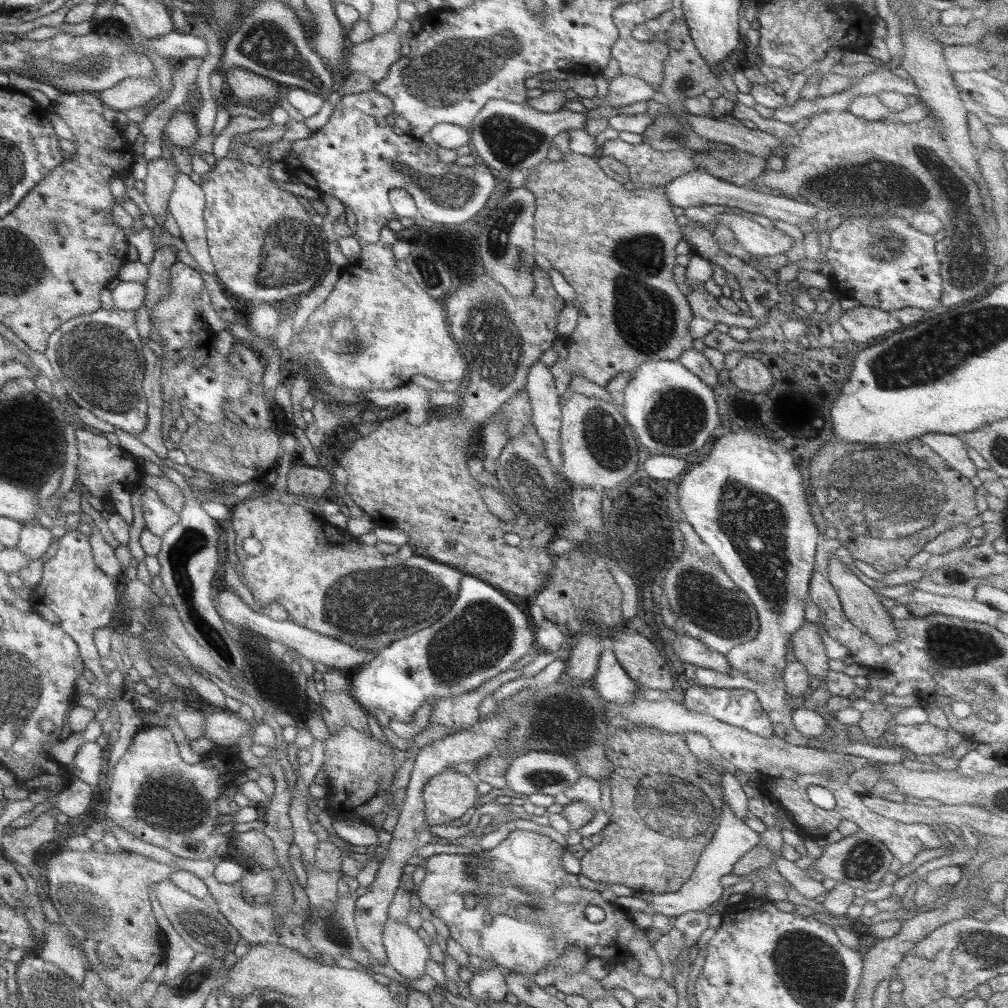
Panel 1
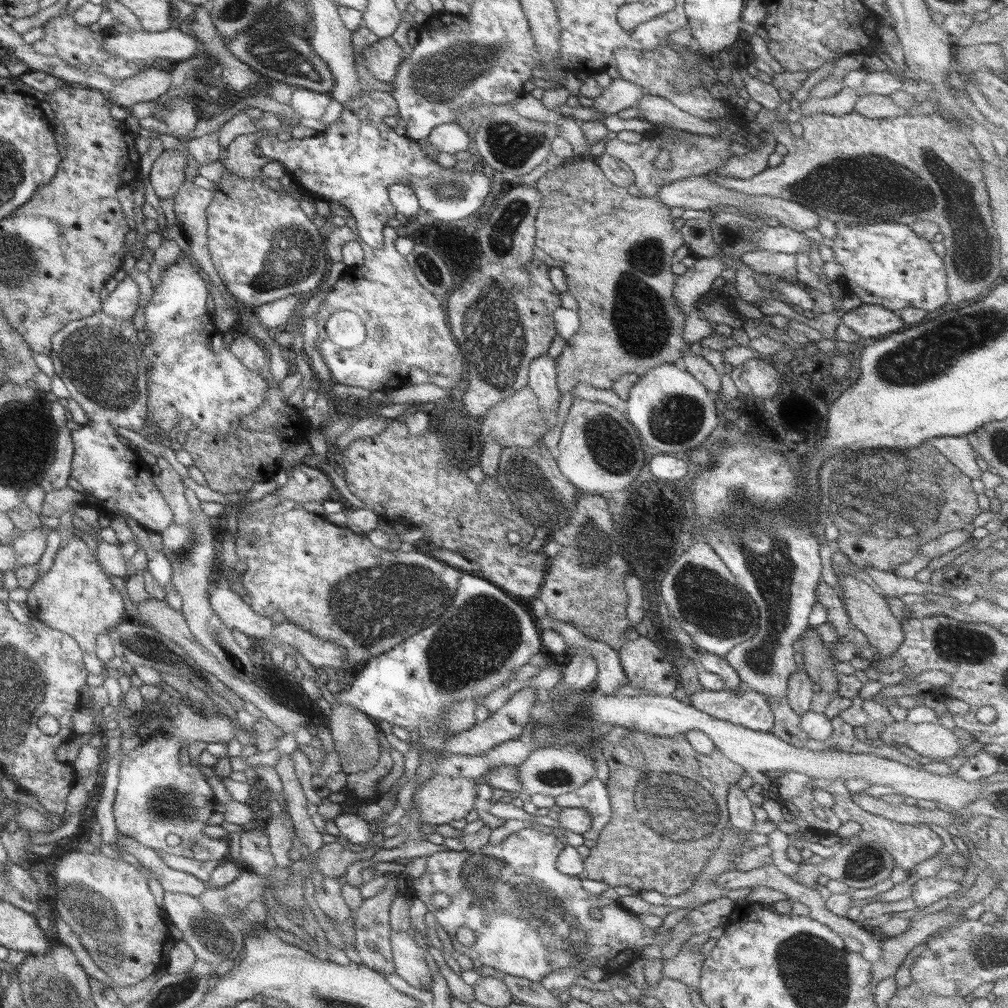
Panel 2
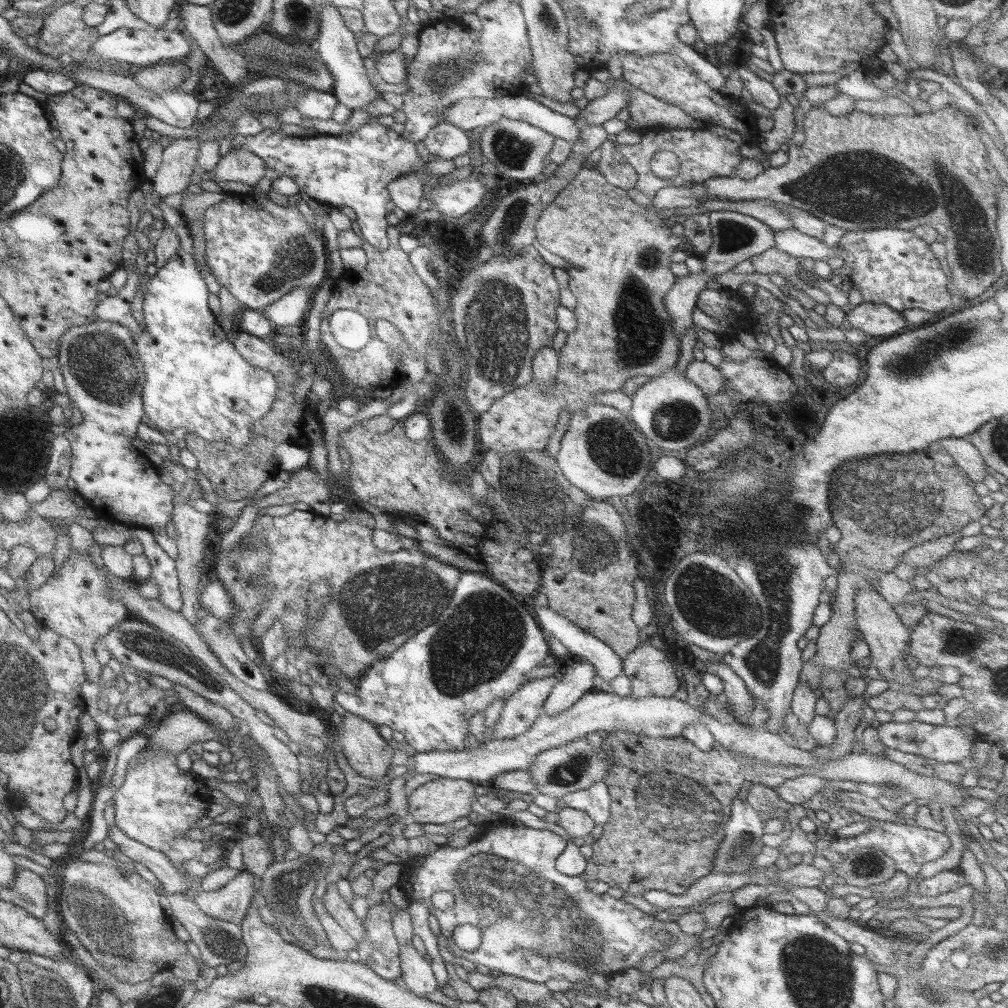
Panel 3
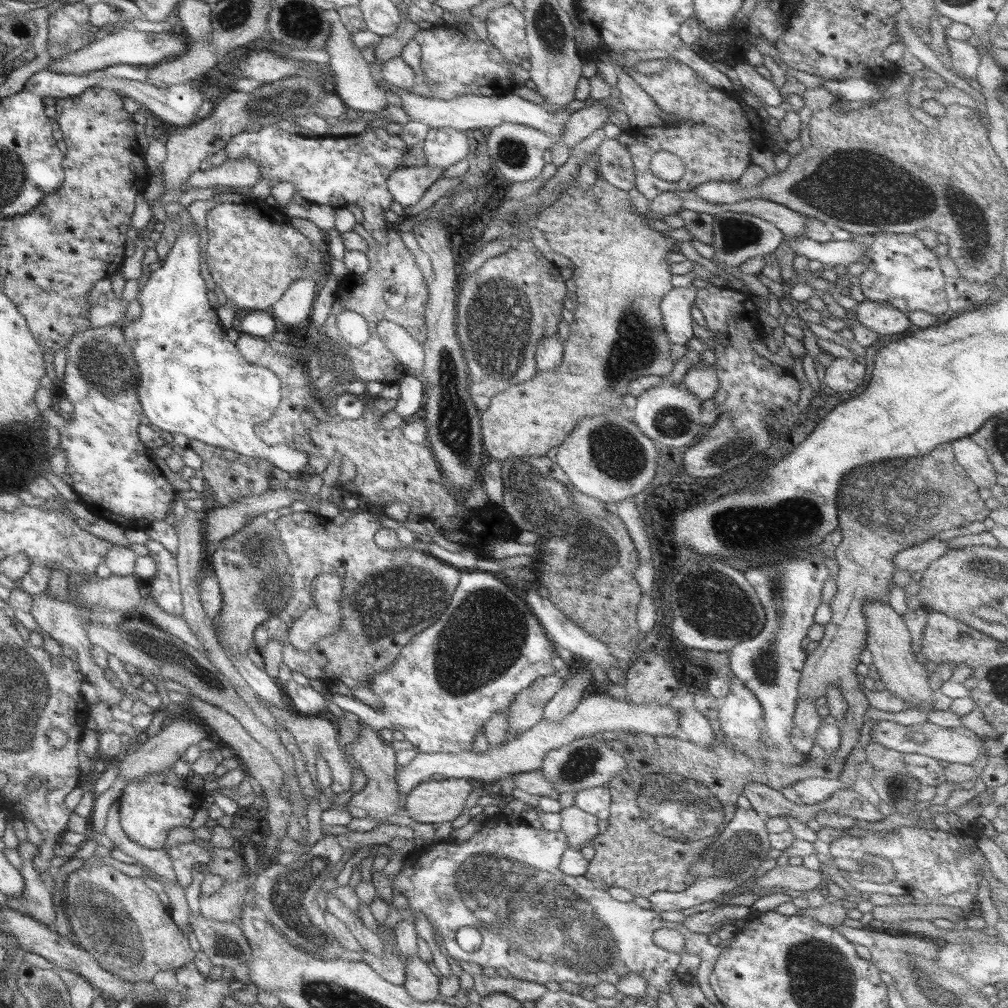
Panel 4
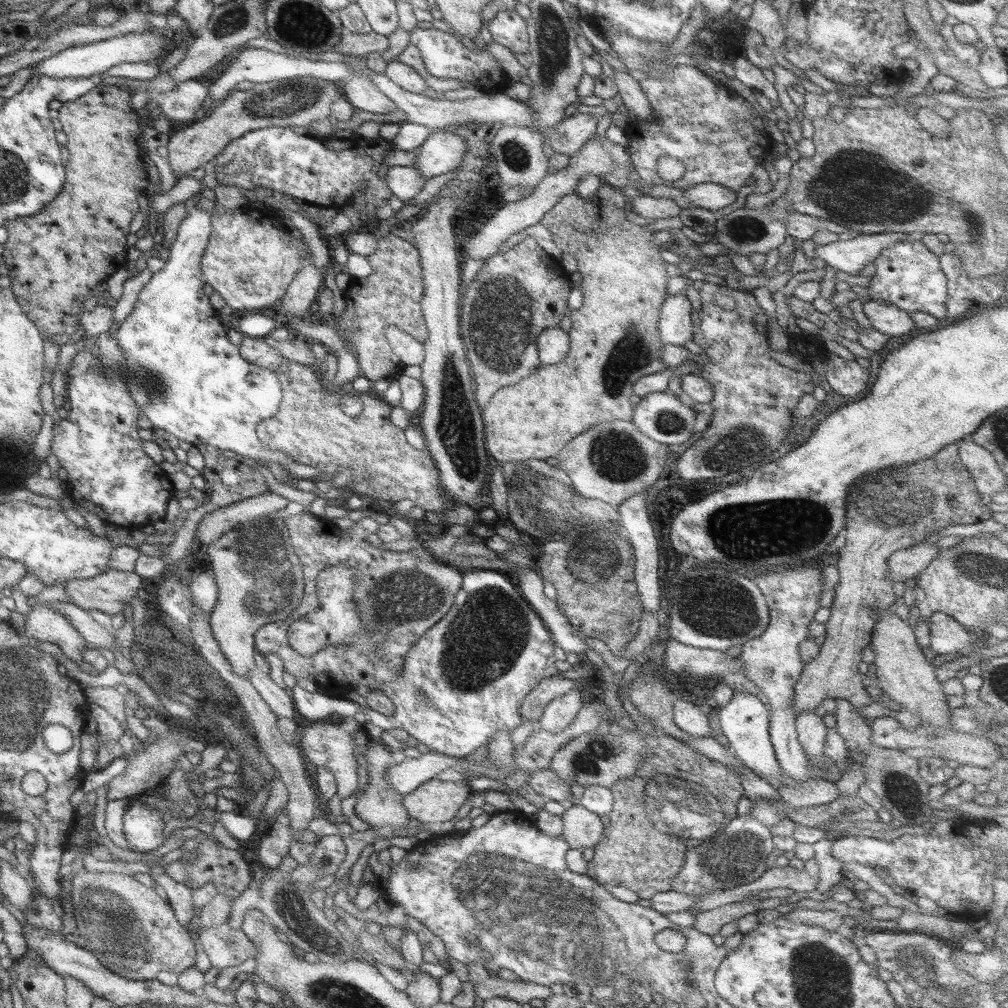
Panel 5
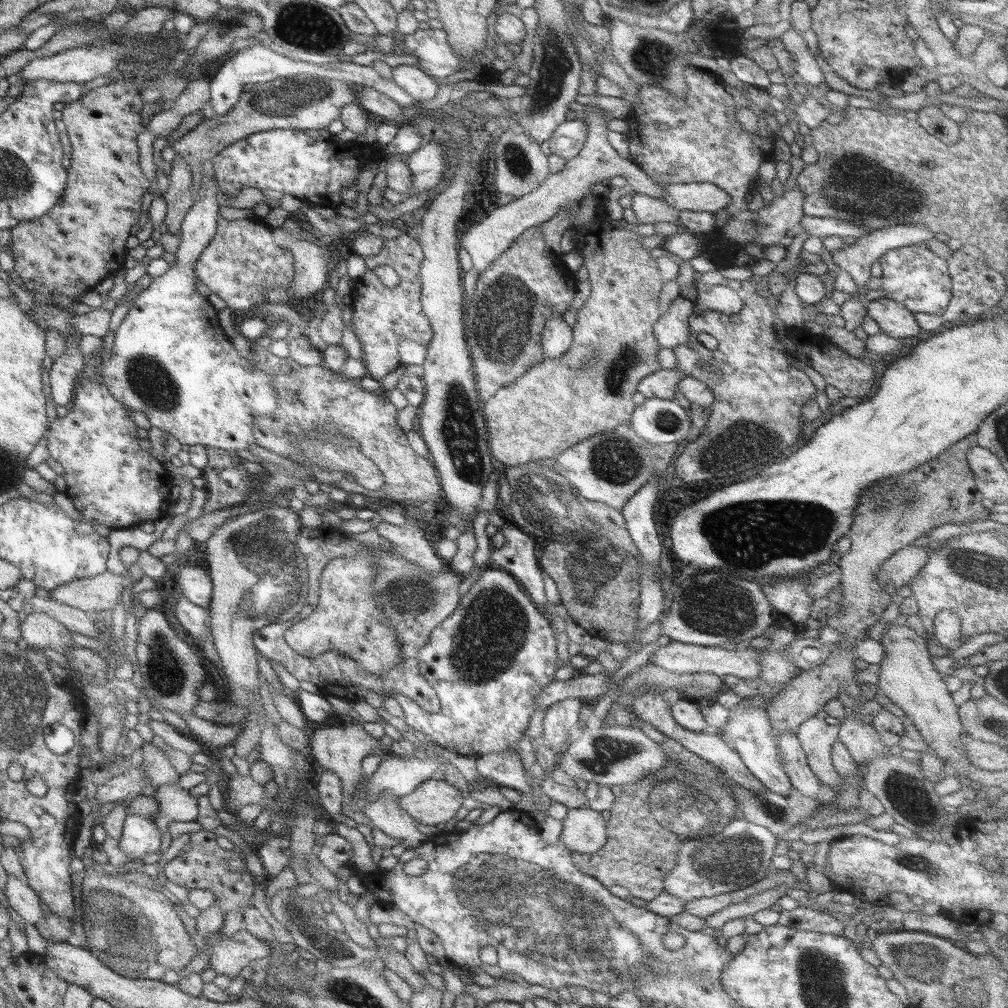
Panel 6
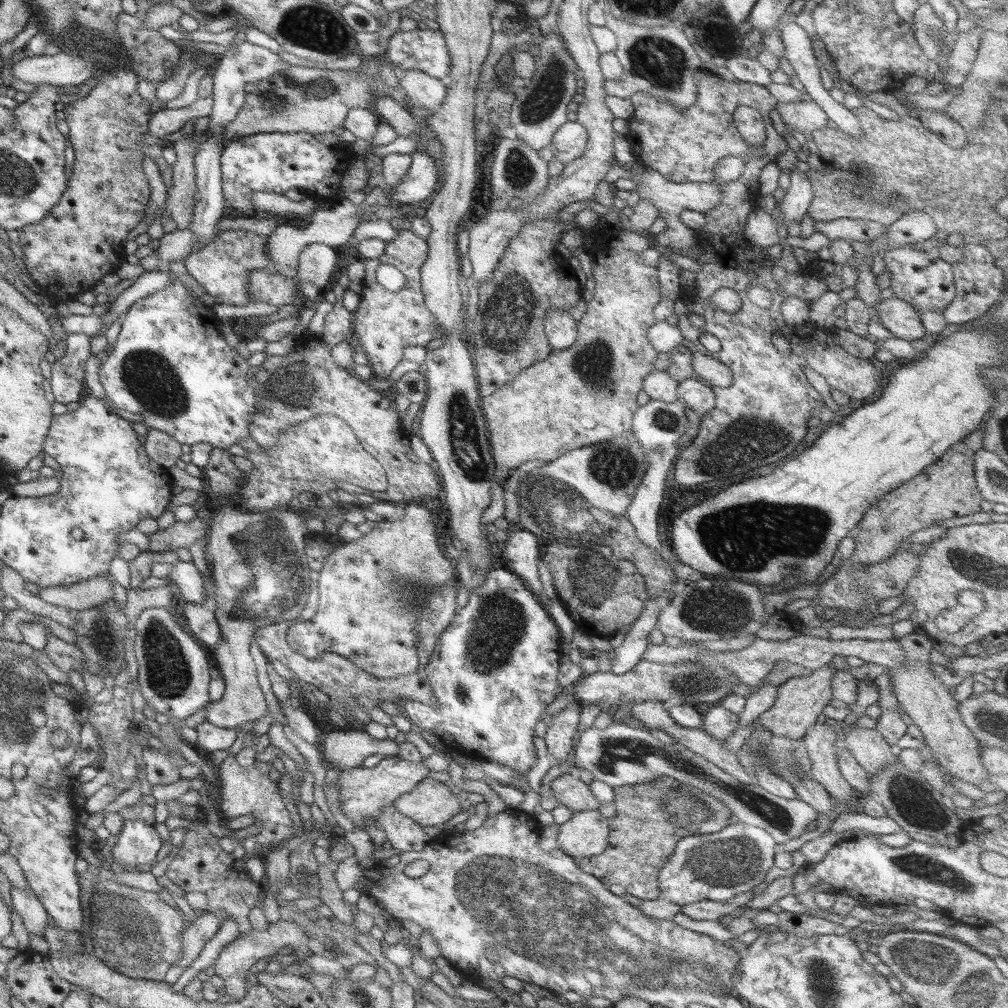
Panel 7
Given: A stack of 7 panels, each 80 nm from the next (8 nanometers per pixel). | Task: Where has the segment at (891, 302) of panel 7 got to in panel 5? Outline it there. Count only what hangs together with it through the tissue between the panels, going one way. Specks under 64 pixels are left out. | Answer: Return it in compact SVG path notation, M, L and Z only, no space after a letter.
M870 299L862 304L862 313L871 329L888 337L903 336L916 329L905 312L883 301Z

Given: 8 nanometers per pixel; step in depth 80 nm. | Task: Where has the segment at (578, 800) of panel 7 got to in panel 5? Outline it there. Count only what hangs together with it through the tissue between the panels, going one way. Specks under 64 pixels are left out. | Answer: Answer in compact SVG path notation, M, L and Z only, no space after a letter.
M551 769L531 773L527 785L545 800L573 806L569 785L566 785Z

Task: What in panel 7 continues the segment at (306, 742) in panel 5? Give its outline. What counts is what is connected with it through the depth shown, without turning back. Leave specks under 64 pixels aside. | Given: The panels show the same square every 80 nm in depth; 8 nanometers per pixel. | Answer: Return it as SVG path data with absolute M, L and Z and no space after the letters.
M361 727L331 731L322 735L319 748L329 766L338 771L359 766L366 756L381 754L384 757L397 757L398 744L390 739L375 740Z

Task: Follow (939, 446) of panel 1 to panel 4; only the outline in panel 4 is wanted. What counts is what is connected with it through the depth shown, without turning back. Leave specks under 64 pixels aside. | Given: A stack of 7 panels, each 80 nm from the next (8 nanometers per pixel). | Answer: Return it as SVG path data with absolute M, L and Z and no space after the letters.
M967 437L949 442L954 459L966 472L967 478L979 488L991 488L995 484L995 470L987 458L987 453Z

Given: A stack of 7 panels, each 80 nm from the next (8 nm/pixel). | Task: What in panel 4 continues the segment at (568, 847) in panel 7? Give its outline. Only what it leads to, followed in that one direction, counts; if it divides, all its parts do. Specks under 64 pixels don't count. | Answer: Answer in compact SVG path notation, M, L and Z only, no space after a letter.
M573 806L562 808L560 816L560 830L566 838L569 848L580 850L587 840L593 839L597 833L597 819Z

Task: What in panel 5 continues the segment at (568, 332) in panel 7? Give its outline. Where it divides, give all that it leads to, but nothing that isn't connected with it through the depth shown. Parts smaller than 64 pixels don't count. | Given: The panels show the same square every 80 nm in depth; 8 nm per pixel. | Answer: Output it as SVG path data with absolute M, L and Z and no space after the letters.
M558 325L544 328L536 335L537 356L540 366L559 362L568 349L568 334Z

